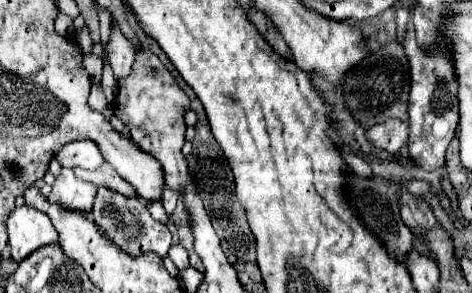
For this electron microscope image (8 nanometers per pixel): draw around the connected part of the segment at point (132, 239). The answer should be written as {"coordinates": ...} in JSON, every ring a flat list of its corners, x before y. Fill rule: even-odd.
{"coordinates":[[99,187,93,209,91,209,93,221,99,225,99,229,127,255,143,255,143,253,157,253,159,257,167,257,167,251,171,247,171,231,167,225,155,221,149,213,149,201,141,197,125,197,117,191,111,191,107,187]]}

